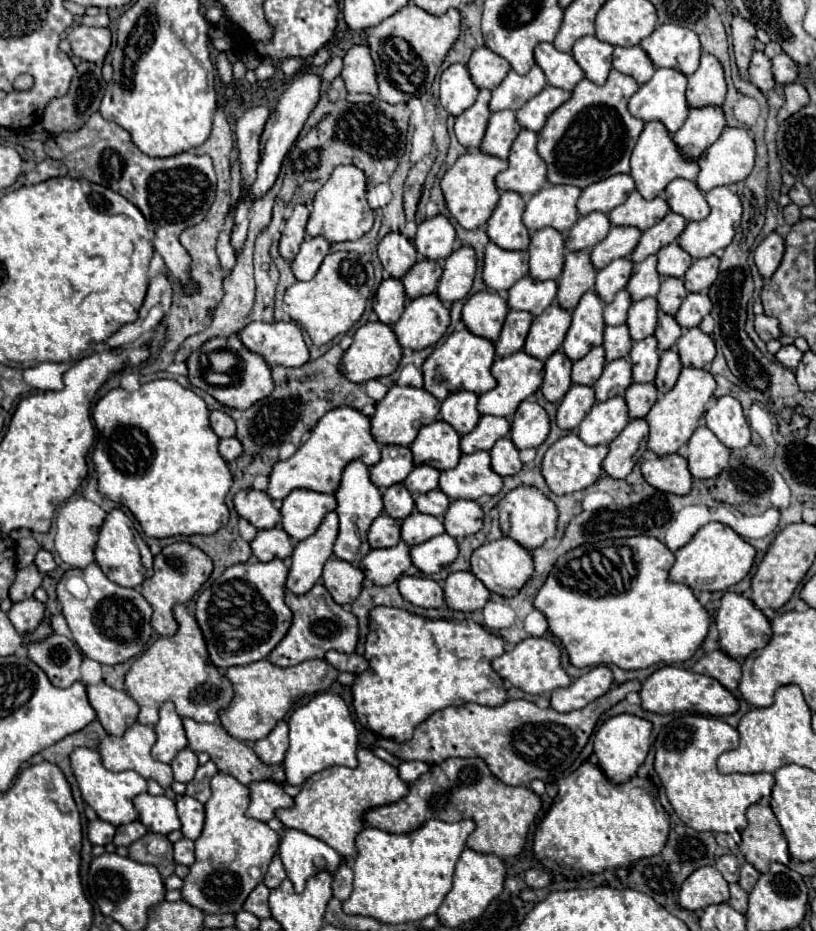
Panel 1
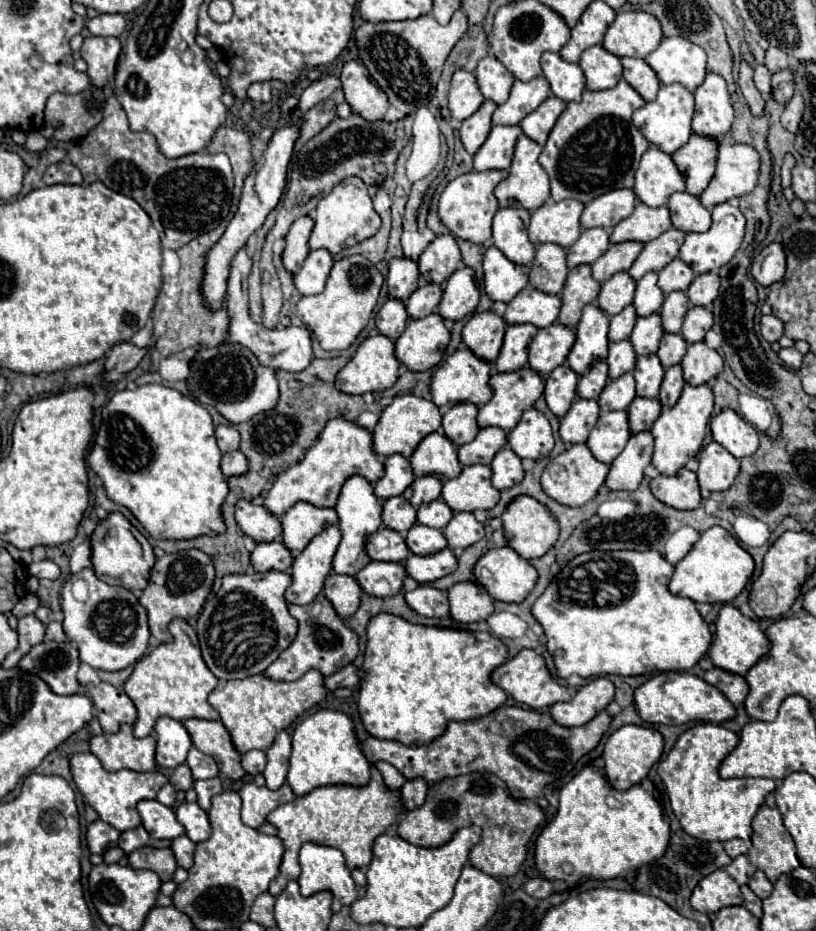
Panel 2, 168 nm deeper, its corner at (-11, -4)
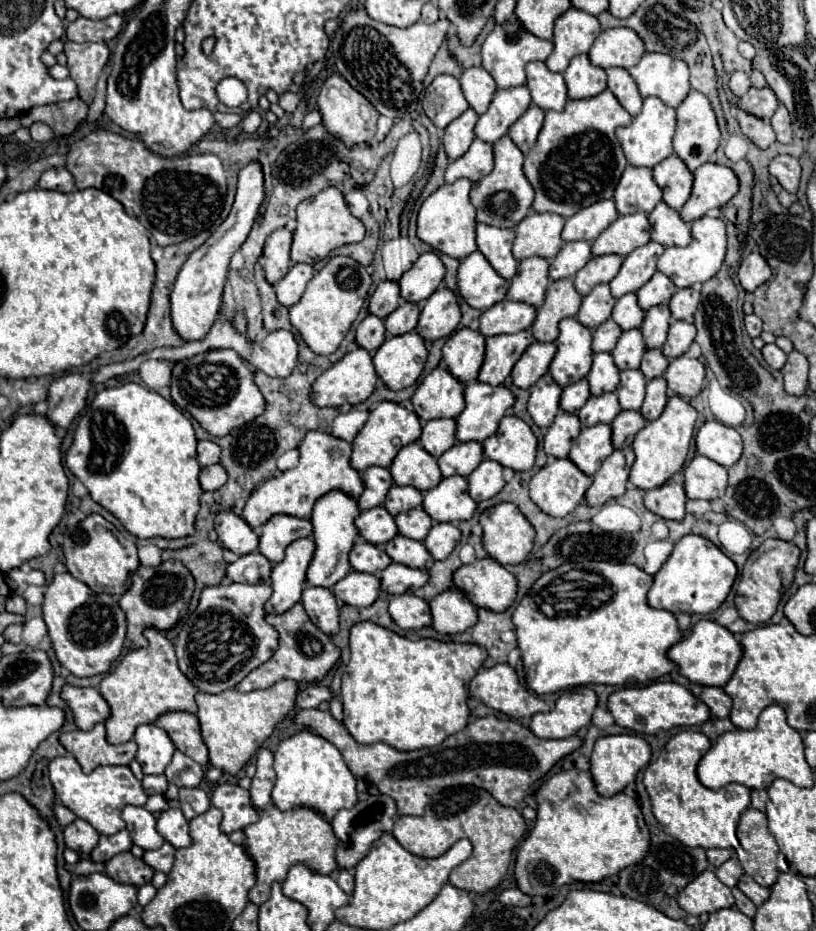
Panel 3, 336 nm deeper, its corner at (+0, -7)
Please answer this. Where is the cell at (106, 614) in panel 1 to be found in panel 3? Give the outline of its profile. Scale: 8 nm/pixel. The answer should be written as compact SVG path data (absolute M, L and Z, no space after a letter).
M69 572L57 574L47 586L43 620L49 628L49 638L53 642L57 660L79 678L109 672L111 664L121 656L127 638L127 618L117 598L111 594L93 592Z

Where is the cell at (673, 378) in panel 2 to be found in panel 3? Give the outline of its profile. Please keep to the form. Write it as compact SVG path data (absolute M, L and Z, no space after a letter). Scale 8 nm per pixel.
M663 376L647 382L647 396L645 396L645 402L641 406L641 414L645 416L645 420L655 420L657 416L661 416L661 412L667 404L665 390L667 390L667 384L665 384Z

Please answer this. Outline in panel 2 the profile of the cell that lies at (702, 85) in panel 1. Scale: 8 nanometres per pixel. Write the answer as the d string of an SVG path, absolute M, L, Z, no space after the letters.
M708 73L704 83L694 91L694 97L696 109L692 119L692 133L722 143L734 121L734 109L726 81L716 73Z

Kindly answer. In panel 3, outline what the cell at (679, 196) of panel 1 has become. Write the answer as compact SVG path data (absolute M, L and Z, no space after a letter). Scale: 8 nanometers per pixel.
M659 202L649 214L651 222L651 240L663 246L685 246L691 240L691 226L681 218L675 208L669 208L665 202Z

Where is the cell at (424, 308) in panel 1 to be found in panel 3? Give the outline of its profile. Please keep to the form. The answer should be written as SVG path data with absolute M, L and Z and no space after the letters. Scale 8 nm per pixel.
M415 330L399 336L389 336L373 356L379 378L391 390L401 390L415 384L425 368L425 362L425 340Z

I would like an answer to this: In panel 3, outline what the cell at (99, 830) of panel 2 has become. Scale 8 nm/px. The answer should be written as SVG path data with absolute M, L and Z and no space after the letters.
M77 818L73 824L69 824L65 828L65 844L67 844L67 848L71 848L71 850L75 850L79 854L89 856L93 852L93 848L97 846L97 842L99 842L97 830L89 822L85 822L81 818Z

